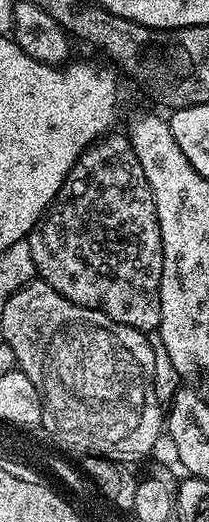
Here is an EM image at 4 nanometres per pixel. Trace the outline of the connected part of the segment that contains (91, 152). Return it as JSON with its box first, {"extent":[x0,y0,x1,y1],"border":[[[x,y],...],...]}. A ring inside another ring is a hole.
{"extent":[28,132,162,332],"border":[[[111,132],[98,139],[84,151],[76,160],[76,164],[68,172],[60,192],[54,197],[54,203],[47,208],[39,222],[34,225],[28,235],[31,246],[32,260],[37,277],[48,283],[56,292],[60,292],[68,300],[80,304],[84,308],[92,308],[104,312],[112,320],[124,324],[128,328],[136,328],[143,332],[157,331],[162,315],[160,304],[160,280],[162,279],[162,237],[160,236],[160,224],[156,216],[156,204],[152,196],[152,188],[148,184],[148,176],[144,176],[144,168],[140,168],[140,160],[136,160],[136,152],[132,148],[129,137],[125,133]]]}

